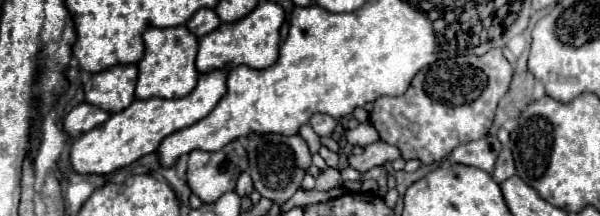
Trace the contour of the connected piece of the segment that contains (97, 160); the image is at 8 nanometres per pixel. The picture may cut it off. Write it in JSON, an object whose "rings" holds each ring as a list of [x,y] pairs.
{"rings":[[[225,71],[203,73],[197,81],[197,87],[187,97],[181,97],[181,99],[151,97],[145,101],[135,99],[127,109],[113,113],[103,125],[87,131],[85,135],[73,141],[71,153],[69,153],[71,169],[79,175],[107,175],[121,167],[131,165],[143,155],[155,153],[167,135],[179,129],[191,127],[193,123],[201,121],[215,109],[215,105],[227,91],[225,79],[227,79]]]}

